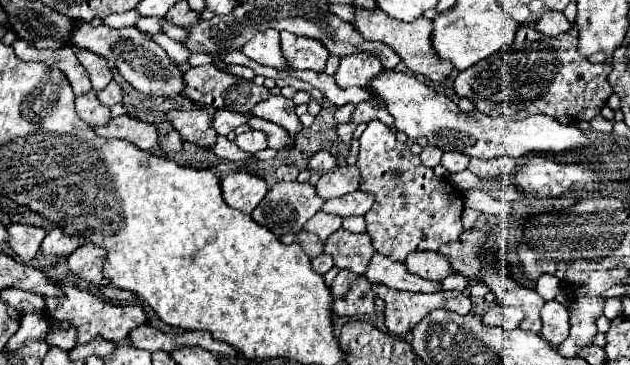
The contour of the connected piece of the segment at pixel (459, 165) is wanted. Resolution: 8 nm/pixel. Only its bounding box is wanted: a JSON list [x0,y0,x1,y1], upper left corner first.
[441,153,469,173]

